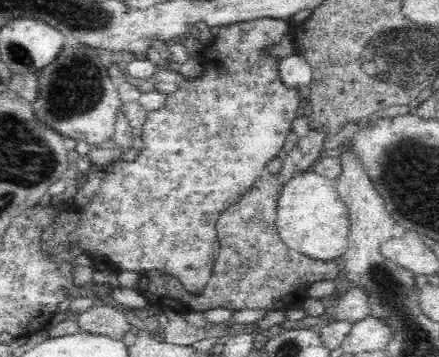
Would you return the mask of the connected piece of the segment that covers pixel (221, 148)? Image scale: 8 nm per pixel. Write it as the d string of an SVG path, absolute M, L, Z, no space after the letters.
M258 18L254 21L235 23L220 27L218 34L211 42L203 46L200 63L203 68L203 77L201 79L192 78L191 81L184 81L179 84L179 89L173 93L165 94L164 104L158 110L148 111L146 122L142 124L141 138L143 145L136 150L129 160L116 165L96 188L95 195L89 204L79 209L81 219L74 224L72 231L66 237L61 237L59 252L62 256L68 256L72 249L71 242L78 242L84 250L84 254L90 254L94 263L106 263L112 272L120 273L123 270L132 270L132 272L145 273L149 270L158 270L166 275L172 275L180 281L180 285L194 295L200 294L202 289L210 280L214 261L218 258L220 245L218 244L218 235L214 228L214 222L218 220L218 214L226 208L230 208L242 194L254 184L260 177L262 170L273 157L280 154L286 139L290 139L292 120L296 118L296 110L300 102L300 88L286 88L278 76L279 56L267 54L267 50L277 45L282 38L290 31L290 26L284 20L274 18Z

